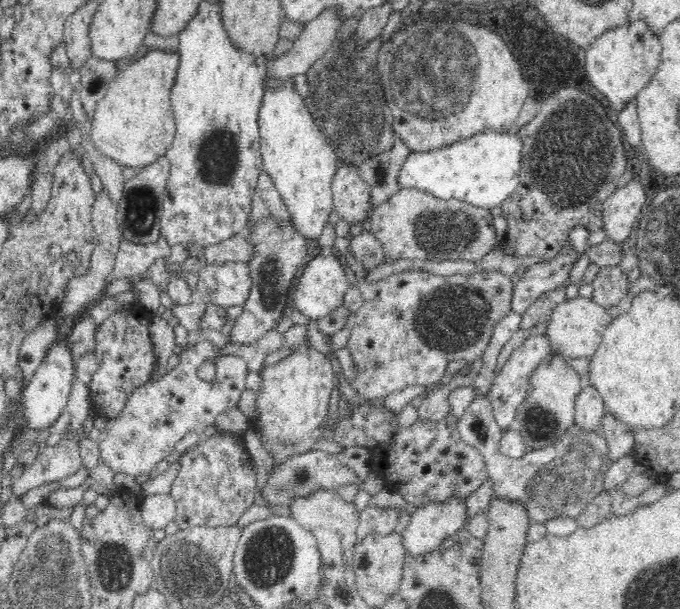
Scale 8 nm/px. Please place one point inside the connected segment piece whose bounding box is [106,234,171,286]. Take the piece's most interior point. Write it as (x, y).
(132, 260)

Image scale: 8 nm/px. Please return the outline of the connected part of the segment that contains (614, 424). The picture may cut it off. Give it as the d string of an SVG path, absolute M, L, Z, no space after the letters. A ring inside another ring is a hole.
M607 409L602 416L601 432L608 446L608 455L605 458L608 458L611 462L633 451L634 435L632 435L632 430L626 424L611 416Z

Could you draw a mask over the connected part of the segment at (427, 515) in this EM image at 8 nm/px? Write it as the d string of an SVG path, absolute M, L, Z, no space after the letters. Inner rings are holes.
M453 496L444 503L413 508L409 524L400 533L405 550L414 555L427 554L456 535L468 518L466 501Z

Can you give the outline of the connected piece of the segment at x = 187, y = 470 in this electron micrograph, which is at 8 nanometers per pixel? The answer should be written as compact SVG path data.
M220 431L204 438L201 445L179 460L181 467L171 485L176 504L175 522L180 528L190 526L228 527L237 524L256 498L256 472L250 469L251 454L242 436Z

